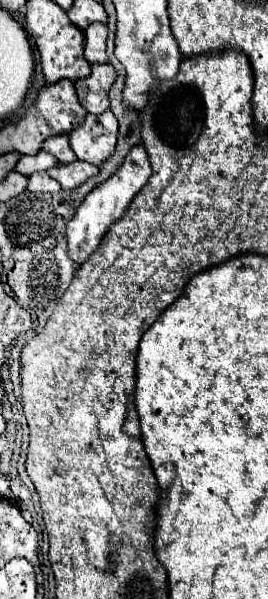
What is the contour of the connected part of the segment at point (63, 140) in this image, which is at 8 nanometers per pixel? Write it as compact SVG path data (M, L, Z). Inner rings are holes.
M68 135L48 137L44 141L42 149L52 153L56 159L60 159L60 163L72 163L72 161L76 161L76 155L74 155L74 151L70 149L70 143L68 143Z

